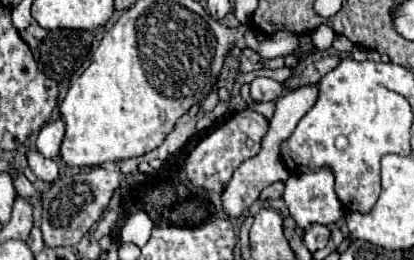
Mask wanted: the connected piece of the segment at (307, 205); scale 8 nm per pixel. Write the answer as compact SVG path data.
M328 169L318 173L290 175L284 189L286 207L298 227L310 229L310 225L332 225L344 215L344 207L334 193L334 179Z

